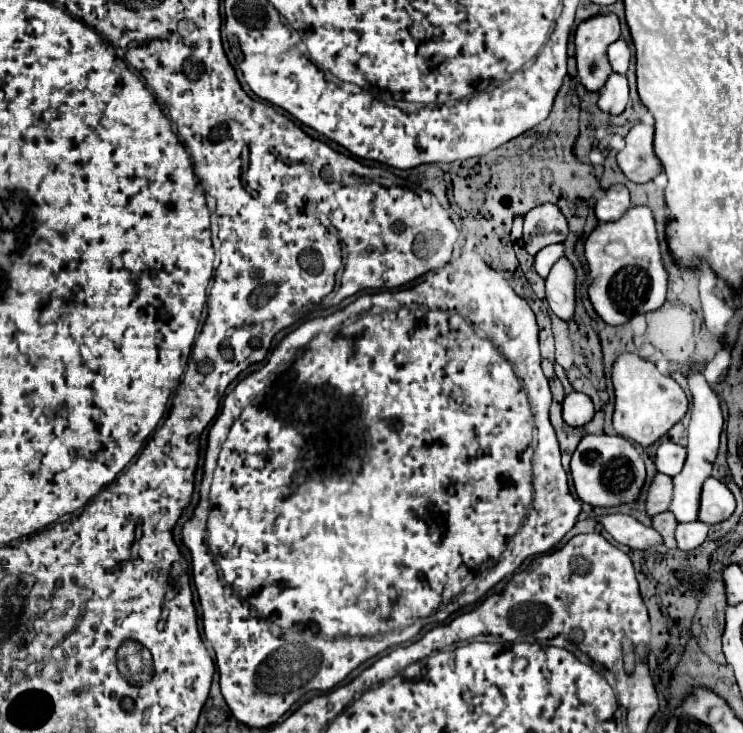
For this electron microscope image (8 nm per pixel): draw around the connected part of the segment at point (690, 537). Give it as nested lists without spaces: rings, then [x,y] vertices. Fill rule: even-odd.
[[[699,520],[687,522],[687,524],[677,524],[677,530],[675,530],[677,548],[693,550],[693,548],[701,546],[703,540],[707,538],[707,530],[709,530],[709,526],[699,522]]]

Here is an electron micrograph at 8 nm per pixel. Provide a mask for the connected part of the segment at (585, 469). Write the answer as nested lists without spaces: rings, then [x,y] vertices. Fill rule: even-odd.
[[[587,434],[571,458],[571,476],[577,494],[591,506],[619,506],[637,500],[645,482],[645,464],[637,448],[623,436]]]

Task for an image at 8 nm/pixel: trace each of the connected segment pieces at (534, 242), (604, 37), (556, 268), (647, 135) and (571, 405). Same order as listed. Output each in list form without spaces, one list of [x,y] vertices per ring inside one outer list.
[[[555,204],[537,206],[525,216],[523,224],[525,250],[531,256],[535,256],[541,248],[563,242],[567,238],[567,232],[569,232],[567,220]]]
[[[599,14],[581,22],[575,30],[575,58],[577,78],[589,92],[599,92],[609,74],[607,46],[619,40],[619,18],[615,14]]]
[[[561,258],[553,264],[545,286],[549,308],[561,320],[569,320],[575,310],[575,270],[567,258]]]
[[[635,124],[625,136],[625,148],[617,154],[621,172],[635,184],[653,180],[663,168],[653,152],[653,126]]]
[[[571,392],[565,396],[563,400],[563,420],[569,426],[585,426],[587,422],[591,422],[595,410],[593,410],[593,402],[589,396],[581,394],[581,392]]]

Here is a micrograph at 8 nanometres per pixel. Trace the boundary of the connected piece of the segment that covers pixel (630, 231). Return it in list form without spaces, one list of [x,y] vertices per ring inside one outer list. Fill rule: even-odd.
[[[647,206],[629,208],[617,222],[599,224],[585,240],[585,260],[589,268],[589,300],[597,316],[609,324],[619,326],[629,322],[635,314],[647,314],[663,306],[667,298],[667,270],[661,256],[655,218]],[[609,244],[619,244],[619,258],[607,254]]]

